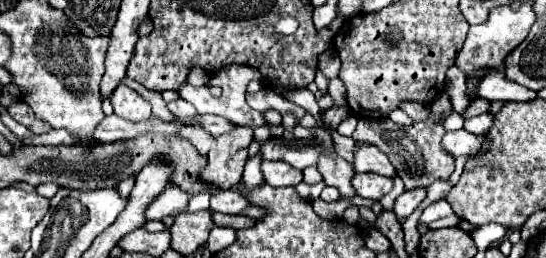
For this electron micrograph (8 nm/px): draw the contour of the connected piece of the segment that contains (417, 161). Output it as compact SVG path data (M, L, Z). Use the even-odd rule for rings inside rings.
M441 93L433 101L431 115L425 121L417 121L411 127L401 127L393 123L391 119L359 119L359 125L353 131L353 139L357 143L369 143L369 145L379 147L389 157L393 167L397 167L397 175L403 179L405 191L411 191L417 187L427 189L437 179L449 179L449 175L455 169L453 165L455 159L449 153L445 153L441 147L441 139L445 131L439 119L443 115L449 115L449 111L451 111L451 99L447 93Z

